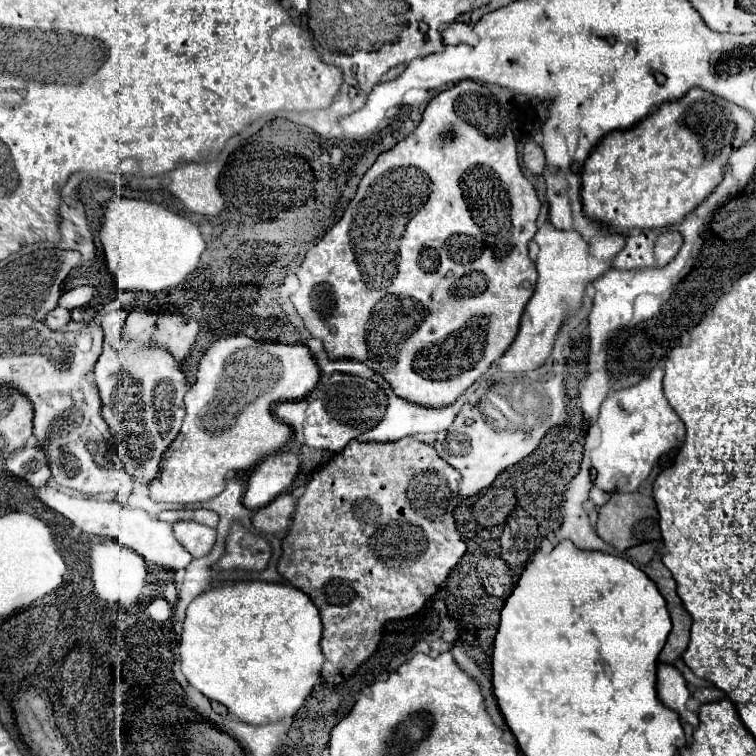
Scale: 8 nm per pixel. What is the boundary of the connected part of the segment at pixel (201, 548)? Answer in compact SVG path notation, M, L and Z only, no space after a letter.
M184 521L174 525L174 535L180 539L180 543L194 555L204 557L212 551L216 543L216 529L210 529L196 521Z

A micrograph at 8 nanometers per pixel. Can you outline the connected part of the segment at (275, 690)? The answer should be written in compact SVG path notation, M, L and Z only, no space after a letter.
M240 581L234 583L234 591L230 591L230 583L218 583L212 585L204 595L196 597L188 611L186 611L186 621L184 621L184 631L182 631L182 645L180 645L180 655L182 655L182 673L188 677L188 683L192 687L196 687L200 693L204 693L208 699L218 701L222 705L228 707L228 711L232 715L236 715L240 721L248 723L248 725L268 725L268 723L276 723L282 721L284 717L292 717L306 701L306 697L312 693L316 681L320 679L320 671L322 671L322 649L320 649L320 635L322 635L322 623L320 623L320 615L316 605L310 601L310 597L306 597L306 593L298 591L296 587L292 587L290 583L266 583L266 581Z

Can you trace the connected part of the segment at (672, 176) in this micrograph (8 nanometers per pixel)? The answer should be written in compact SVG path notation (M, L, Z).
M694 87L684 97L662 103L652 115L634 127L612 131L598 143L582 169L584 213L590 219L602 221L614 233L676 225L720 185L730 153L742 147L752 137L752 133L754 117L748 109L738 107L706 89Z

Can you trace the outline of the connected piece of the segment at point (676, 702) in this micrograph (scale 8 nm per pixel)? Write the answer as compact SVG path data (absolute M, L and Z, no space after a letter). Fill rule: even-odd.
M670 663L658 665L658 697L666 707L672 707L686 723L694 727L698 725L698 715L686 707L686 701L690 697L686 679Z

